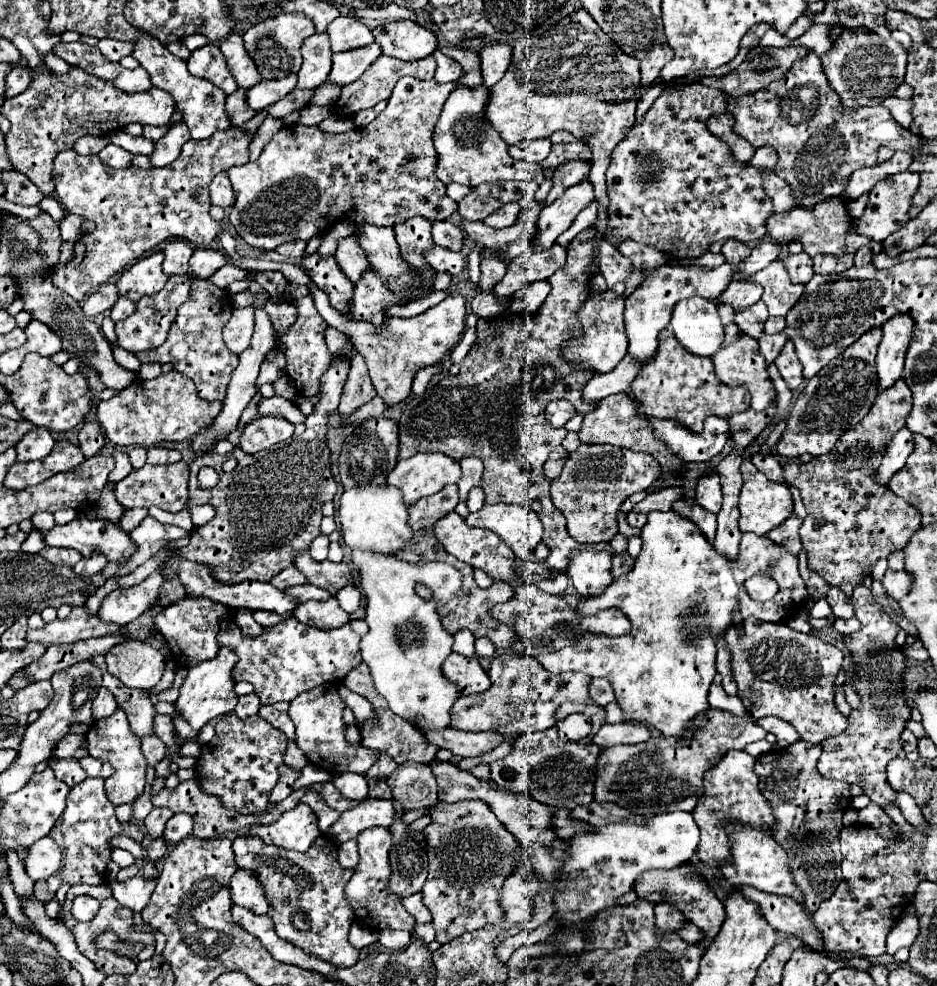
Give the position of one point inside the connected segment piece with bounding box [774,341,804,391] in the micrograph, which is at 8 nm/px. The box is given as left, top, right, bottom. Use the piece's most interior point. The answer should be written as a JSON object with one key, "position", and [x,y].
{"position":[790,368]}

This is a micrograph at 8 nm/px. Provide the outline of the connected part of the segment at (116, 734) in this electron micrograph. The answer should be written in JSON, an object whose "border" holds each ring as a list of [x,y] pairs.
{"border":[[[116,709],[114,715],[108,719],[100,719],[90,725],[88,733],[88,751],[92,757],[104,757],[106,761],[112,761],[116,773],[106,779],[106,797],[112,805],[122,803],[134,803],[136,797],[140,797],[146,789],[146,757],[140,749],[140,737],[136,737],[128,725],[128,719],[124,717],[122,709]]]}

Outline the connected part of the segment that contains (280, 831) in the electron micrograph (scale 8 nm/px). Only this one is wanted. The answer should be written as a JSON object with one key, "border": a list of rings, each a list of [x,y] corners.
{"border":[[[298,803],[294,809],[286,811],[278,821],[270,825],[250,827],[250,835],[262,837],[268,845],[306,851],[316,837],[322,835],[314,811],[306,803]]]}

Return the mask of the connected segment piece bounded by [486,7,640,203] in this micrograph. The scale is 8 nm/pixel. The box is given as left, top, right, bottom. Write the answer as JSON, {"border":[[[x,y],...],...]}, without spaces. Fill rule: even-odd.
{"border":[[[582,7],[554,21],[554,25],[546,29],[542,35],[532,35],[530,39],[518,43],[522,45],[514,47],[514,59],[508,73],[496,83],[496,87],[490,89],[492,93],[486,107],[488,121],[494,125],[494,129],[502,135],[502,139],[508,145],[514,145],[522,139],[544,139],[560,129],[570,131],[574,137],[578,137],[592,149],[594,159],[590,169],[590,181],[594,185],[596,201],[608,203],[604,173],[610,163],[614,147],[626,137],[626,133],[636,123],[634,111],[636,111],[636,87],[640,87],[640,63],[634,57],[622,53],[620,47],[598,27],[592,15]],[[588,69],[624,69],[624,71],[588,75]]]}

